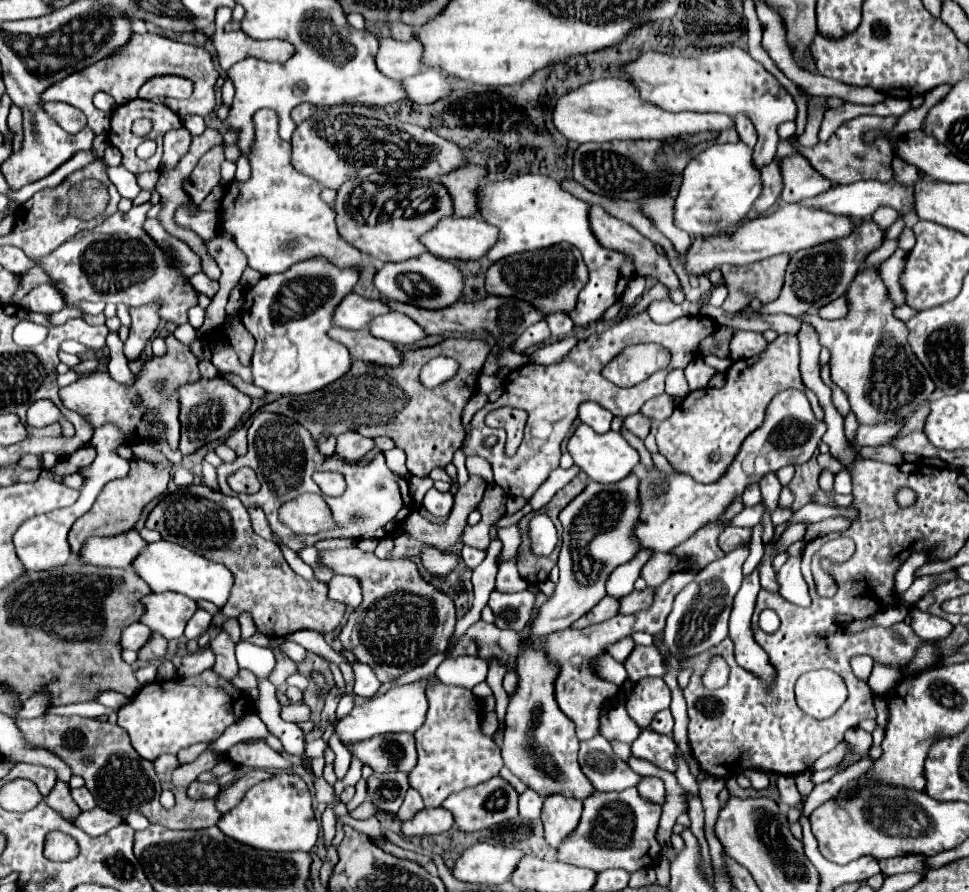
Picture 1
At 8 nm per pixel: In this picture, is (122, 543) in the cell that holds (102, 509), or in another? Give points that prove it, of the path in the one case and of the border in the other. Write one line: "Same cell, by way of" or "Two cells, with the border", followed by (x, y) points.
Two cells, with the border (77, 559), (83, 542), (86, 539), (89, 539), (91, 536), (116, 536), (117, 534), (128, 532), (129, 530), (134, 529)

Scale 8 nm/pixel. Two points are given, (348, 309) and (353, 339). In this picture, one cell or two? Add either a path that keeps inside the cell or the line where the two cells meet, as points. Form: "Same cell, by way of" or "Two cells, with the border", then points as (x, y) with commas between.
Two cells, with the border (333, 326), (339, 328), (348, 328), (351, 330), (368, 329)

